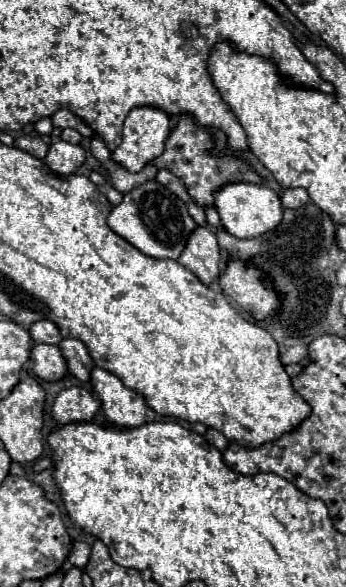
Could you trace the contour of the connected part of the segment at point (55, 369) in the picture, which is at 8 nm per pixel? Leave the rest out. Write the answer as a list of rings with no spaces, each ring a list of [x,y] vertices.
[[[35,344],[31,350],[31,360],[33,360],[33,372],[41,380],[57,382],[67,374],[67,362],[59,350],[59,346],[49,346],[49,344]]]

